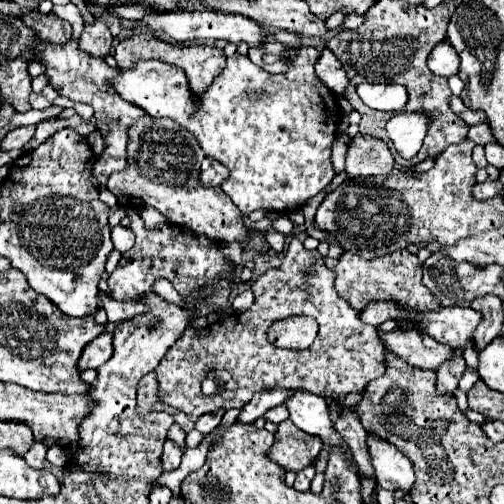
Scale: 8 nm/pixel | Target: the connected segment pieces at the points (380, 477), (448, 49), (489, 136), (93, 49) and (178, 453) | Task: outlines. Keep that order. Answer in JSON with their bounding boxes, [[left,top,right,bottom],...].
[[368,436,416,494],[428,40,460,78],[468,122,496,146],[78,20,112,60],[162,440,184,472]]

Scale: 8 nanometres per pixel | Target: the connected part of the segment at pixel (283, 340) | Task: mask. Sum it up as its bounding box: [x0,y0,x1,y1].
[268,316,318,350]

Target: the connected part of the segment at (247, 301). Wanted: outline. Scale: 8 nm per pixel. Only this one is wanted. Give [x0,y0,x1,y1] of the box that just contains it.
[232,288,254,312]

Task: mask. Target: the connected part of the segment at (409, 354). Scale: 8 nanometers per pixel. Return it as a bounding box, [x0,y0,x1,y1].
[380,330,454,370]

